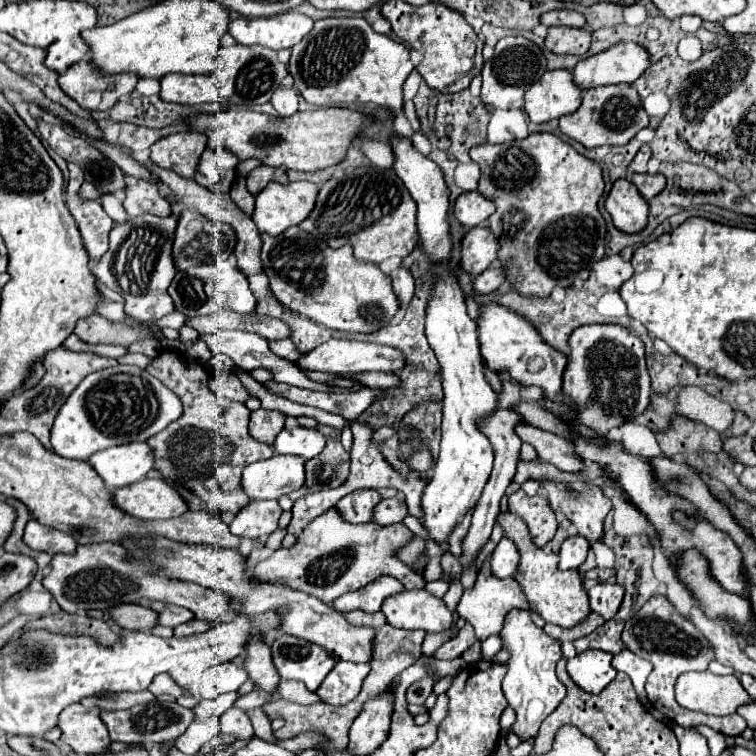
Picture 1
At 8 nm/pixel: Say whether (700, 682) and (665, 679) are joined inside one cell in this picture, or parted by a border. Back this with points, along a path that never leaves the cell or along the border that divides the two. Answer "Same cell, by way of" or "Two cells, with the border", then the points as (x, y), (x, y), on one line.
Two cells, with the border (708, 670), (683, 673), (677, 679), (674, 688), (677, 703), (691, 711), (709, 715), (727, 716), (737, 712)

